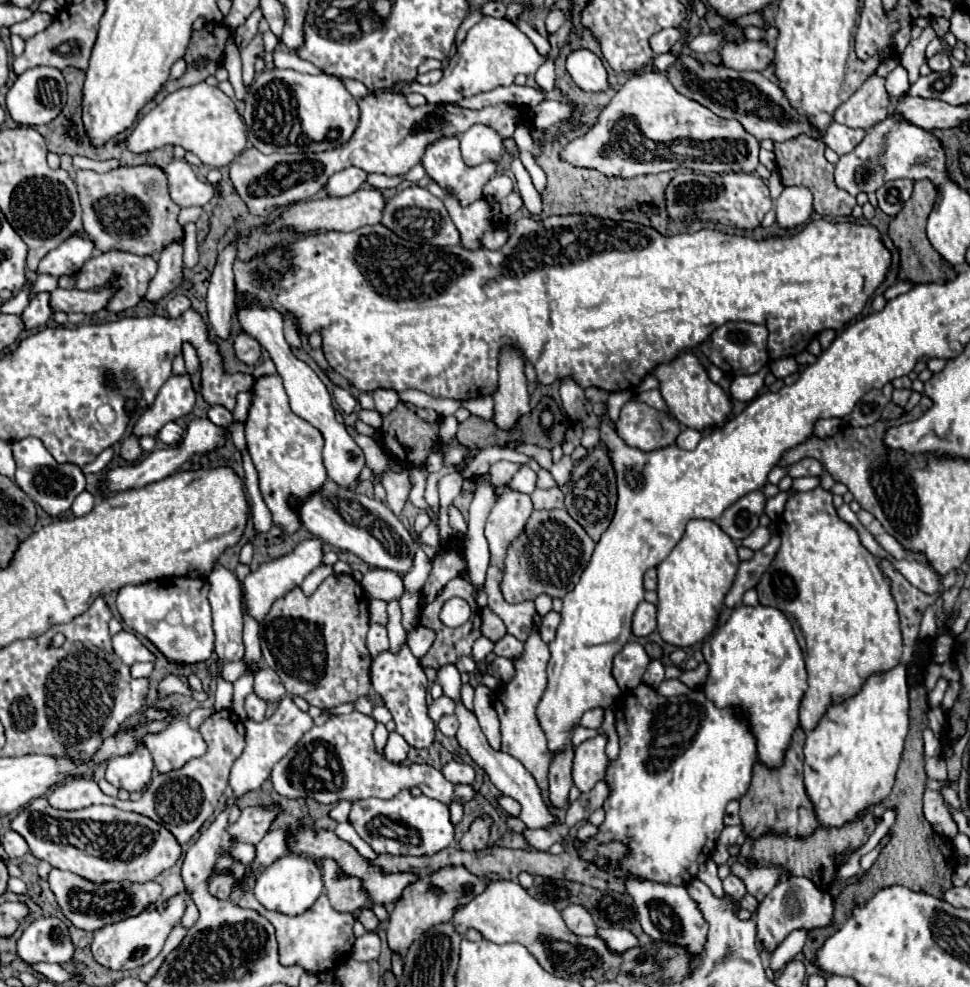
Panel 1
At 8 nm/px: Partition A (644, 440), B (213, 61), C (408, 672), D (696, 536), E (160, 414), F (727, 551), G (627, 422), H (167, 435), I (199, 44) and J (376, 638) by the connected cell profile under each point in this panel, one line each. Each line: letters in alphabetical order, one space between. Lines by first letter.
A G
B I
C
D F
E
H
J

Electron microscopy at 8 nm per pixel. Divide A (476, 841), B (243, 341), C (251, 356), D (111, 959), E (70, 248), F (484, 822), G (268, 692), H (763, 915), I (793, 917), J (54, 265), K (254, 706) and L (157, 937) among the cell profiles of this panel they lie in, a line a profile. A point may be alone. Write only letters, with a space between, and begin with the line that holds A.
A F
B C
D L
E J
G
H I
K

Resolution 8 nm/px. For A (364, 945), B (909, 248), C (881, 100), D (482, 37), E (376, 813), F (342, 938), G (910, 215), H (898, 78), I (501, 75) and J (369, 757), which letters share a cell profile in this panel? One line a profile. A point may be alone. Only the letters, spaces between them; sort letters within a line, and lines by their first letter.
A
B G
C
D I
E
F
H
J

